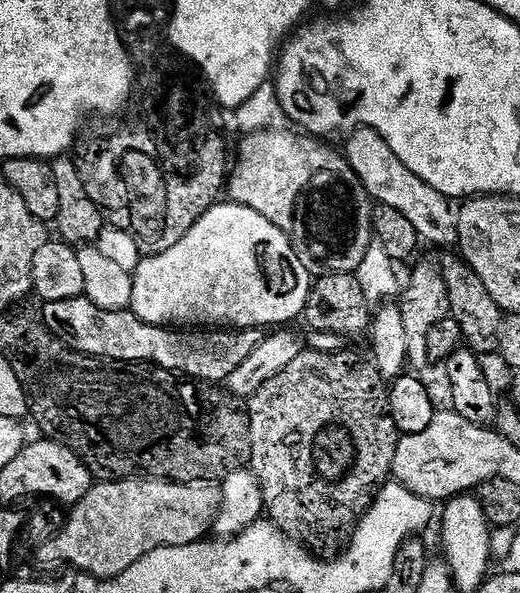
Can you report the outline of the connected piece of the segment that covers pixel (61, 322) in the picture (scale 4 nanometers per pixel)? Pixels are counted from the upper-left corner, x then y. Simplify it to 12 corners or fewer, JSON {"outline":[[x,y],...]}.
{"outline":[[83,295],[41,320],[89,357],[224,383],[261,329],[171,331]]}

